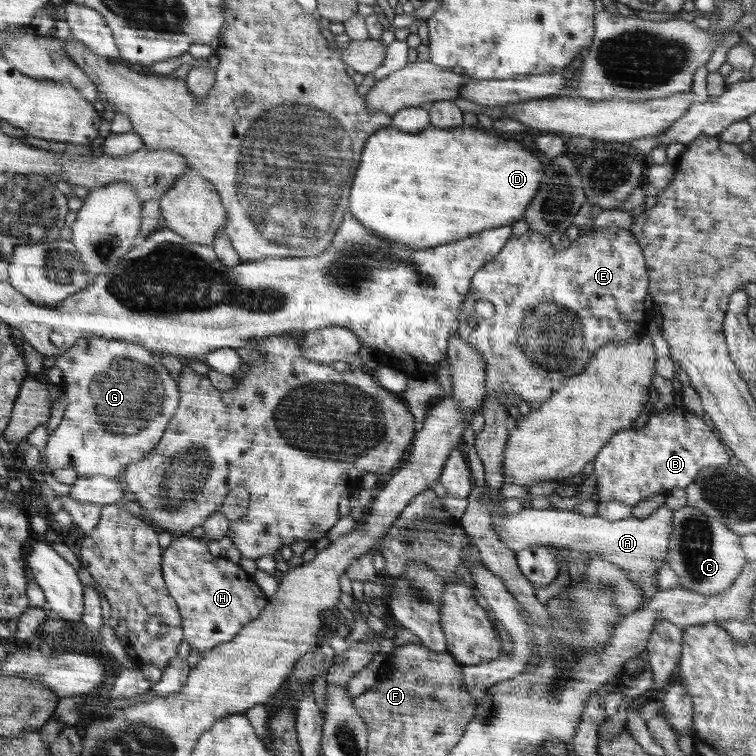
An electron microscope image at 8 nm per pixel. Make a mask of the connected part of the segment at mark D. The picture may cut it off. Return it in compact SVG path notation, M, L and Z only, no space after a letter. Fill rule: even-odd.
M428 125L419 133L409 133L394 126L378 129L376 133L369 137L362 153L361 168L358 170L357 178L354 178L353 181L354 188L352 190L354 190L354 194L351 193L349 197L349 213L352 212L354 218L358 218L364 226L368 226L374 234L378 234L382 238L388 238L392 242L400 242L400 244L412 246L412 248L428 248L428 246L432 248L432 246L438 247L445 243L462 241L462 238L466 239L472 234L476 235L478 232L482 232L482 230L514 224L521 220L522 216L525 215L524 210L528 208L532 198L537 196L536 192L538 192L538 186L540 186L540 178L544 174L542 164L540 164L540 160L532 152L524 150L518 142L500 140L500 138L496 138L492 134L486 134L484 130L480 132L480 130L482 130L480 127L443 129L432 125Z

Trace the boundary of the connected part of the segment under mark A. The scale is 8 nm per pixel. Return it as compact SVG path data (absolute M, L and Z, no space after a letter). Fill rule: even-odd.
M666 504L659 506L650 516L639 519L632 516L622 520L609 521L598 515L586 517L573 510L558 509L522 509L518 513L495 512L491 509L491 525L498 538L513 551L524 550L534 545L556 546L559 549L567 548L573 553L604 553L604 557L618 566L624 567L635 582L641 582L642 590L650 586L658 586L658 572L662 562L666 560L669 551L669 540L673 527L673 511Z

